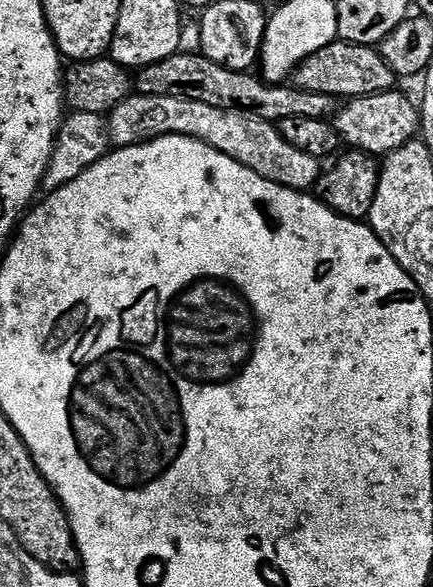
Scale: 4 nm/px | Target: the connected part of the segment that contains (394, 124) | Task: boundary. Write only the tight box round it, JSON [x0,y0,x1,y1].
[333,91,417,159]

